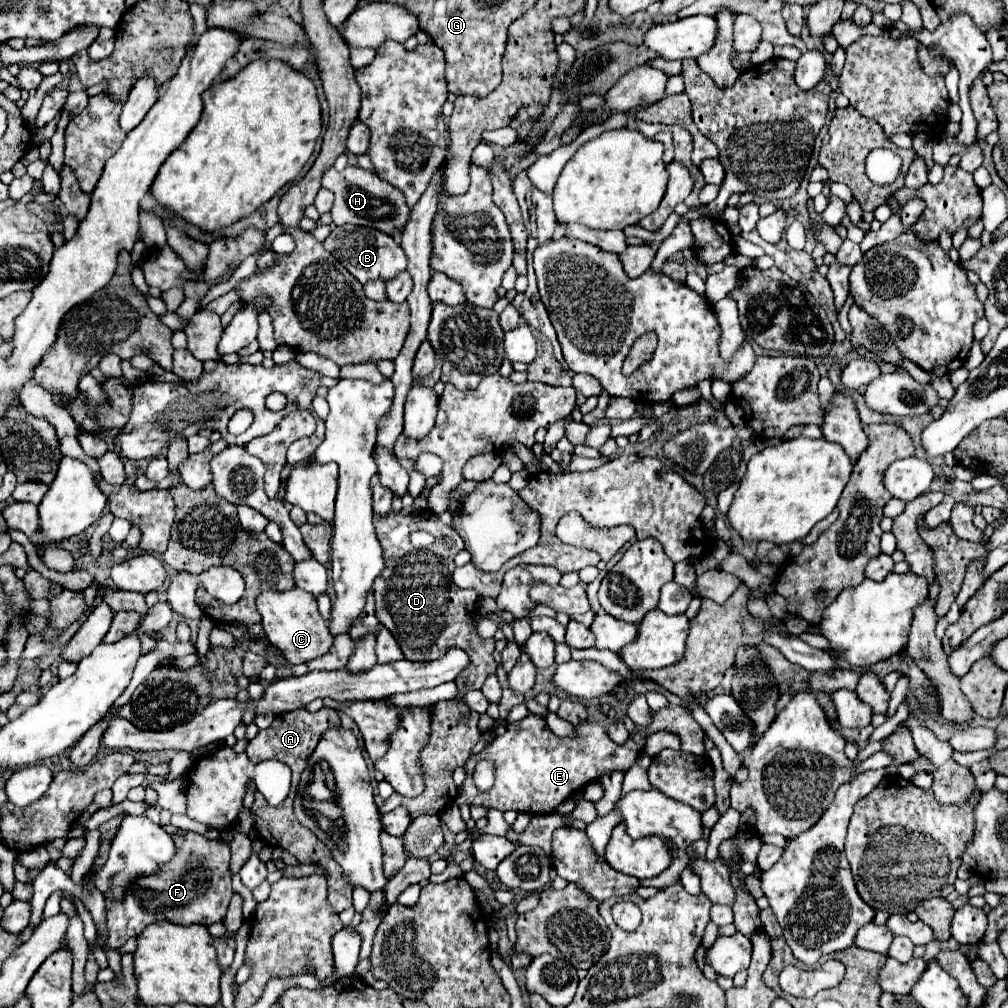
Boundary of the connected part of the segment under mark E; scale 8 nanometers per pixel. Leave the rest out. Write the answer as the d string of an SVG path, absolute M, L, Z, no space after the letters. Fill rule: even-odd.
M668 705L660 711L652 711L652 723L648 727L636 725L636 731L624 745L614 743L606 729L598 723L582 723L576 727L576 733L572 737L558 737L554 735L546 719L540 715L528 713L524 719L508 723L506 733L492 743L486 745L486 749L478 755L472 755L466 763L466 781L460 787L460 803L468 805L482 805L490 807L496 803L502 803L502 811L522 811L530 815L546 815L552 813L560 803L570 799L578 789L584 789L588 783L598 781L604 775L610 775L614 771L628 771L634 761L642 755L646 737L658 731L668 731L680 737L682 751L688 751L692 755L704 755L704 731L692 717L692 713L686 707L680 705ZM480 759L490 759L496 763L496 785L492 791L476 791L476 785L472 783L474 767Z

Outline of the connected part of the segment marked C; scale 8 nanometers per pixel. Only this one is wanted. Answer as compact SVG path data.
M294 587L290 591L264 591L258 601L256 607L262 615L262 625L266 631L266 637L272 645L276 645L282 651L282 657L290 663L290 665L298 665L298 663L308 663L316 657L322 657L324 653L330 651L334 637L330 635L328 627L324 625L320 613L318 613L318 605L316 599Z

